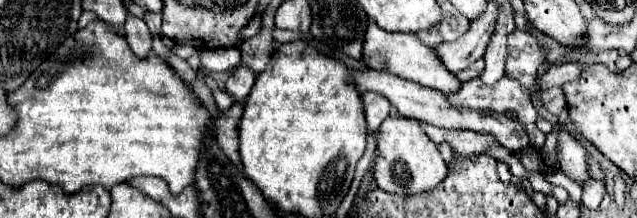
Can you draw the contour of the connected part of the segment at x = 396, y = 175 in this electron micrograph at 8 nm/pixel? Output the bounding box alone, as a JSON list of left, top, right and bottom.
[375,116,447,196]

